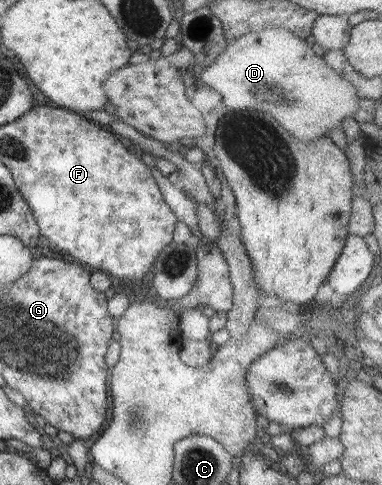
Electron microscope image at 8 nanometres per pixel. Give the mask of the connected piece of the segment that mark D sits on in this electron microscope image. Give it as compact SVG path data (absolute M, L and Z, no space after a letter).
M263 28L247 32L225 46L225 50L207 66L201 74L201 82L219 93L222 103L229 111L253 109L269 114L289 134L303 143L328 137L329 128L341 126L341 120L351 117L360 99L355 86L337 77L325 64L322 56L316 56L305 38L293 36L287 28Z

